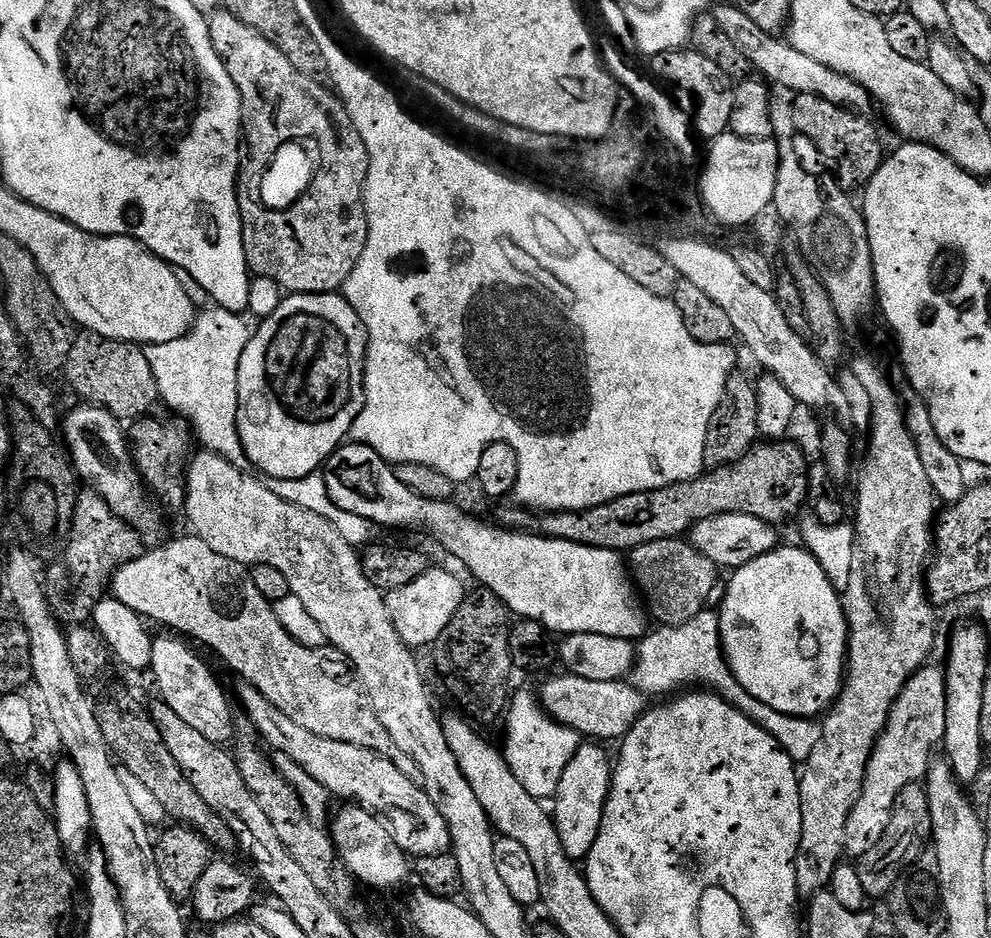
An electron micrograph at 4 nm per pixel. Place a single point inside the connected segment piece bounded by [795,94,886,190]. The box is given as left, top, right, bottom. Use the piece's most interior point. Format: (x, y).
(847, 141)

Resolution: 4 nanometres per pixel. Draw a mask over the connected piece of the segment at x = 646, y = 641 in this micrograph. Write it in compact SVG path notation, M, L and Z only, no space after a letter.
M705 610L693 618L692 620L688 620L684 624L678 624L675 626L660 626L657 627L657 632L651 636L651 634L645 635L643 639L639 641L638 644L638 659L635 661L634 664L634 677L636 676L636 680L634 679L634 684L637 689L641 693L649 694L648 692L653 692L654 695L660 696L663 694L663 692L668 692L671 690L671 688L680 688L683 686L683 684L692 684L688 686L707 686L709 689L715 690L719 695L723 696L725 700L728 701L728 703L733 704L734 707L736 707L739 712L744 713L744 715L749 716L749 718L756 723L756 725L759 726L762 730L766 730L769 732L771 736L774 737L776 741L780 744L780 747L784 748L786 750L786 754L793 762L806 762L810 758L810 754L814 750L814 746L817 744L817 742L820 740L820 733L822 731L821 725L819 723L813 722L811 719L808 718L801 718L798 716L787 716L786 714L782 714L778 710L774 710L770 706L766 706L761 700L758 698L754 698L750 695L750 693L745 690L744 687L736 680L735 674L732 673L731 668L728 667L728 657L724 655L724 645L720 639L720 617L717 615L715 611L711 610Z

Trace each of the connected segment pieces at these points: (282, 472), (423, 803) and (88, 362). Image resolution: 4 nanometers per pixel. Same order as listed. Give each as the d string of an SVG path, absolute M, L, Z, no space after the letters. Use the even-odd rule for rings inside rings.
M336 292L292 294L284 299L288 300L282 301L254 332L256 384L260 388L280 388L276 392L277 401L272 396L264 396L257 408L248 402L241 403L240 439L244 442L245 457L256 464L265 464L265 477L297 480L321 471L328 457L349 439L352 423L362 414L368 331L354 306Z
M246 688L242 700L253 726L273 744L273 749L298 762L333 797L349 796L352 799L349 801L381 817L389 816L392 819L392 838L409 857L438 856L449 851L452 836L448 832L446 818L442 818L438 806L428 797L423 787L417 781L406 778L406 774L402 774L402 770L398 770L398 766L394 766L388 757L379 756L369 748L322 738L305 727L298 726L256 689Z
M84 330L77 335L70 350L67 372L68 380L72 383L73 390L81 396L81 401L105 408L121 422L139 421L147 417L151 413L148 411L158 404L160 391L156 385L154 370L150 370L150 362L146 362L143 347Z

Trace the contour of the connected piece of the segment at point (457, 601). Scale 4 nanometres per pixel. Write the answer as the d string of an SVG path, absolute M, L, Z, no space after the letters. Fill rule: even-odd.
M435 568L422 573L404 588L396 588L387 593L388 612L392 615L392 621L402 642L409 646L435 645L443 634L444 627L456 617L456 611L466 599L463 582L452 572Z

